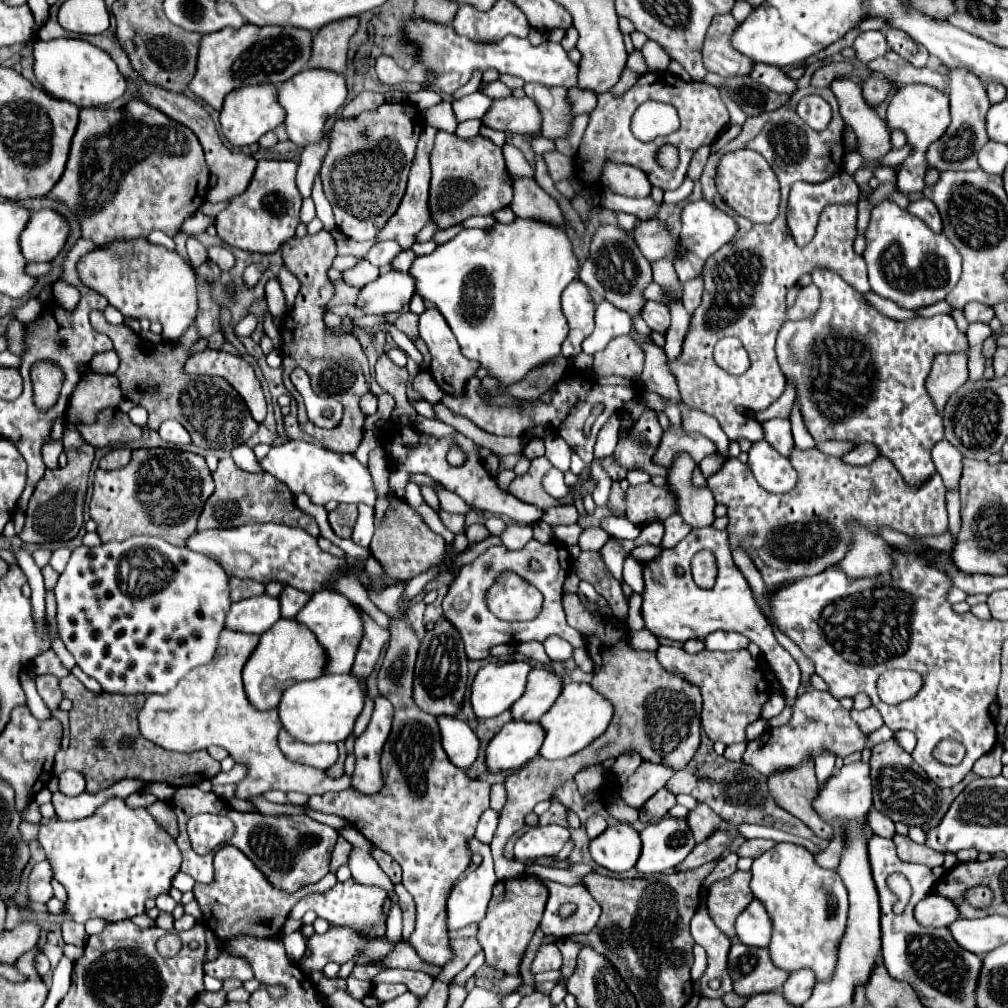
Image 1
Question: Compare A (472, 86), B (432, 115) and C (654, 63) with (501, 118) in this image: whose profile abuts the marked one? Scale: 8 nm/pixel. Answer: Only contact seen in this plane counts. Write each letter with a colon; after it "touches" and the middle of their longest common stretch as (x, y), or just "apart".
A: apart
B: apart
C: apart

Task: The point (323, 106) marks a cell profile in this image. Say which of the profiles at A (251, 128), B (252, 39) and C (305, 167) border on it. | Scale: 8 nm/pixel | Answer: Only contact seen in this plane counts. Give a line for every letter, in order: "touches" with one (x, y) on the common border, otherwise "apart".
A: touches (280, 105)
B: touches (291, 76)
C: touches (314, 144)

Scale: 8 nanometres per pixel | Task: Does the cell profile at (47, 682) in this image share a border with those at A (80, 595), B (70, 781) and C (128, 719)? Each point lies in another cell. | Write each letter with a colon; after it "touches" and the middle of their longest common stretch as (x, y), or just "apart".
A: apart
B: apart
C: touches (60, 689)

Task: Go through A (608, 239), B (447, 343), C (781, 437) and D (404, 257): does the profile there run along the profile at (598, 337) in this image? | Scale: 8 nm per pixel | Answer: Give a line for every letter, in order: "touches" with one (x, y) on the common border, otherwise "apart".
A: touches (616, 307)
B: apart
C: apart
D: apart

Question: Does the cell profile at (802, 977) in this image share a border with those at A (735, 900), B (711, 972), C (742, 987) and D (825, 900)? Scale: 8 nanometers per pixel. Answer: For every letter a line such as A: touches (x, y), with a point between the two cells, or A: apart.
A: apart
B: apart
C: touches (784, 982)
D: touches (808, 969)

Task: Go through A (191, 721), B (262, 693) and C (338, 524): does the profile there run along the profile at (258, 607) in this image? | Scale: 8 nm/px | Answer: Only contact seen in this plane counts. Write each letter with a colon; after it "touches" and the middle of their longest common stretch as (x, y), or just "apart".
A: touches (236, 630)
B: touches (271, 627)
C: apart

